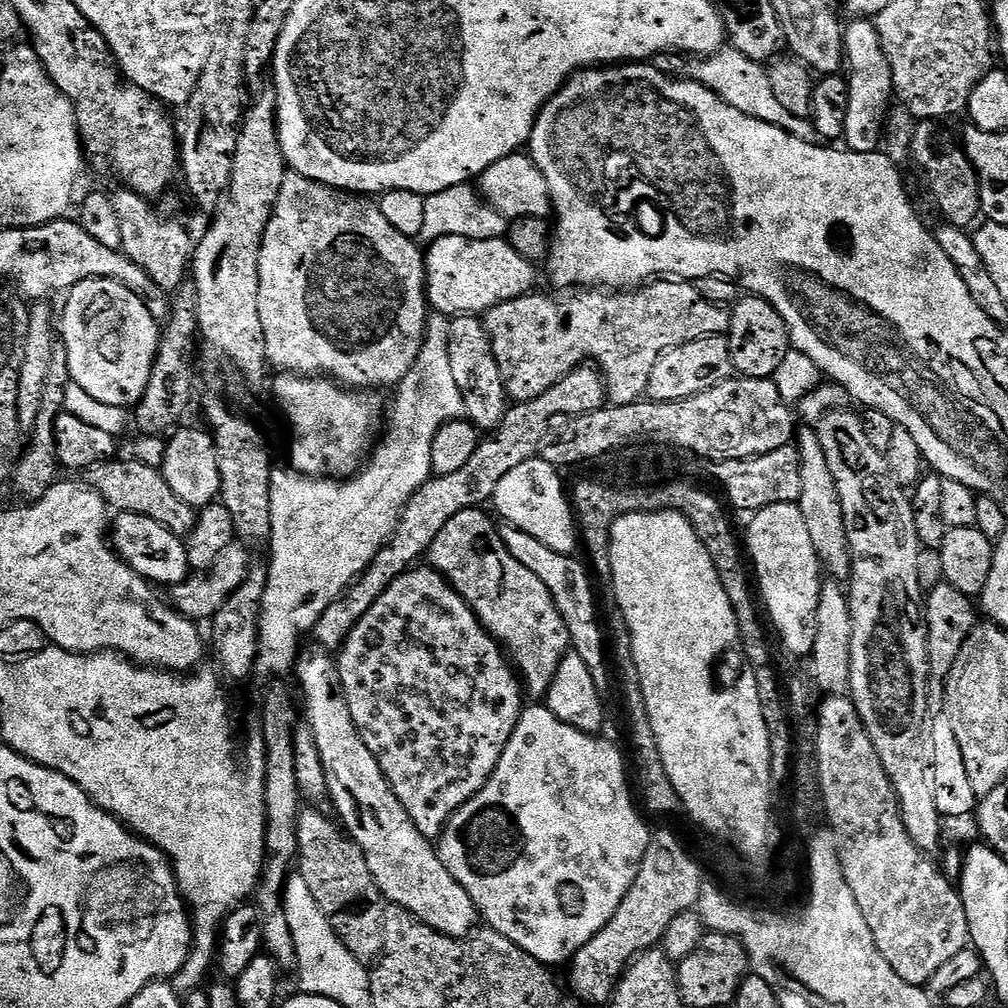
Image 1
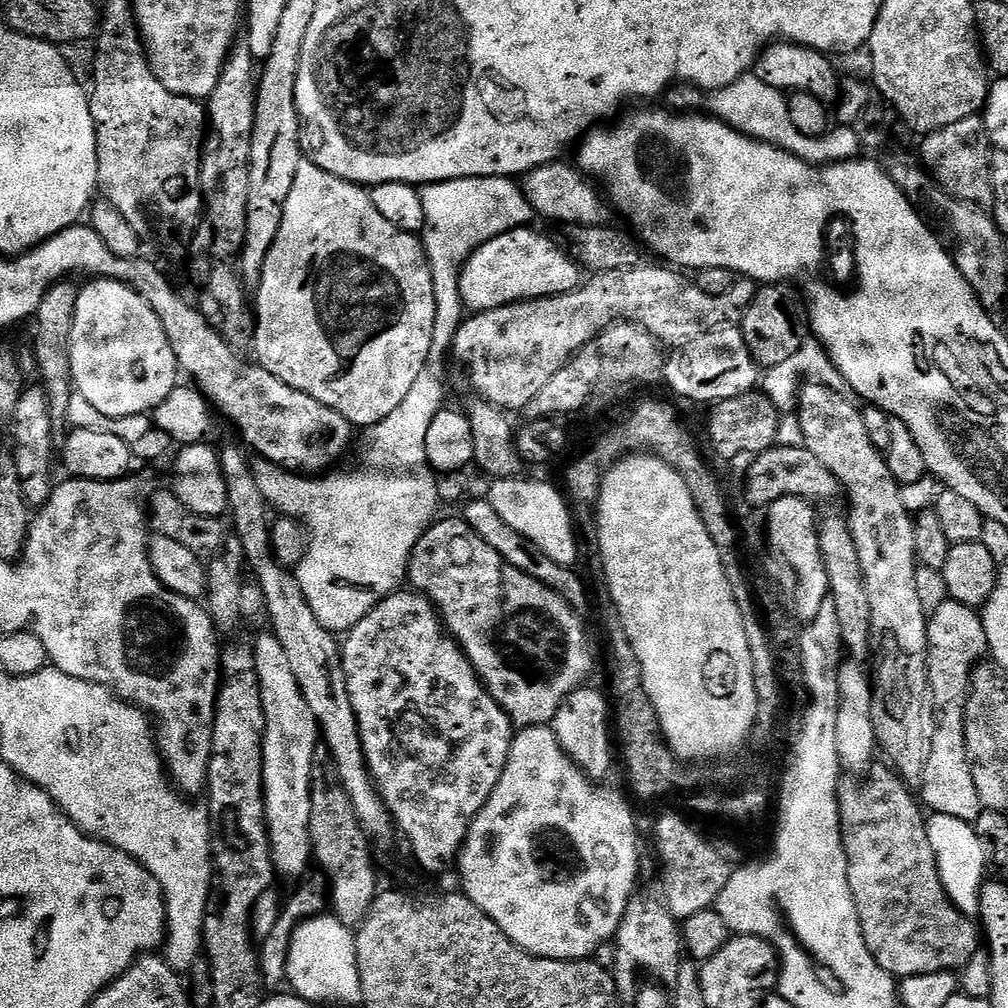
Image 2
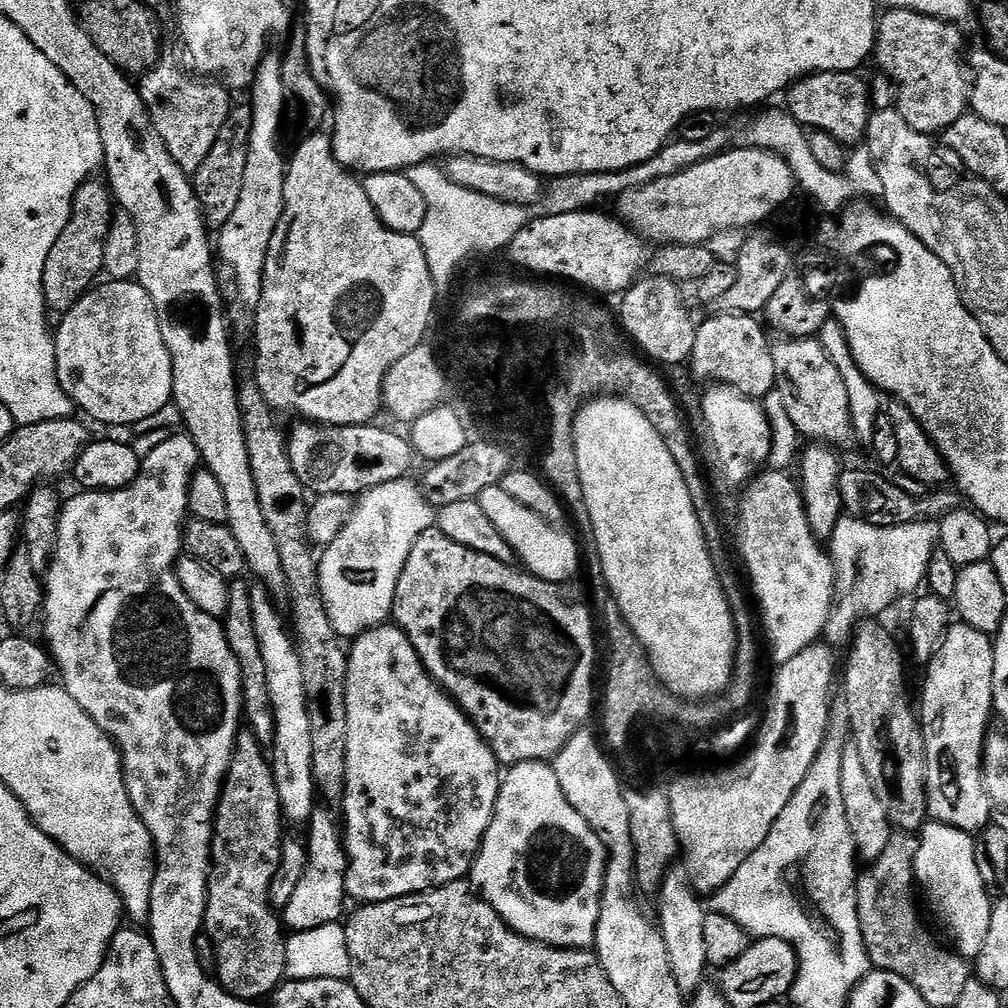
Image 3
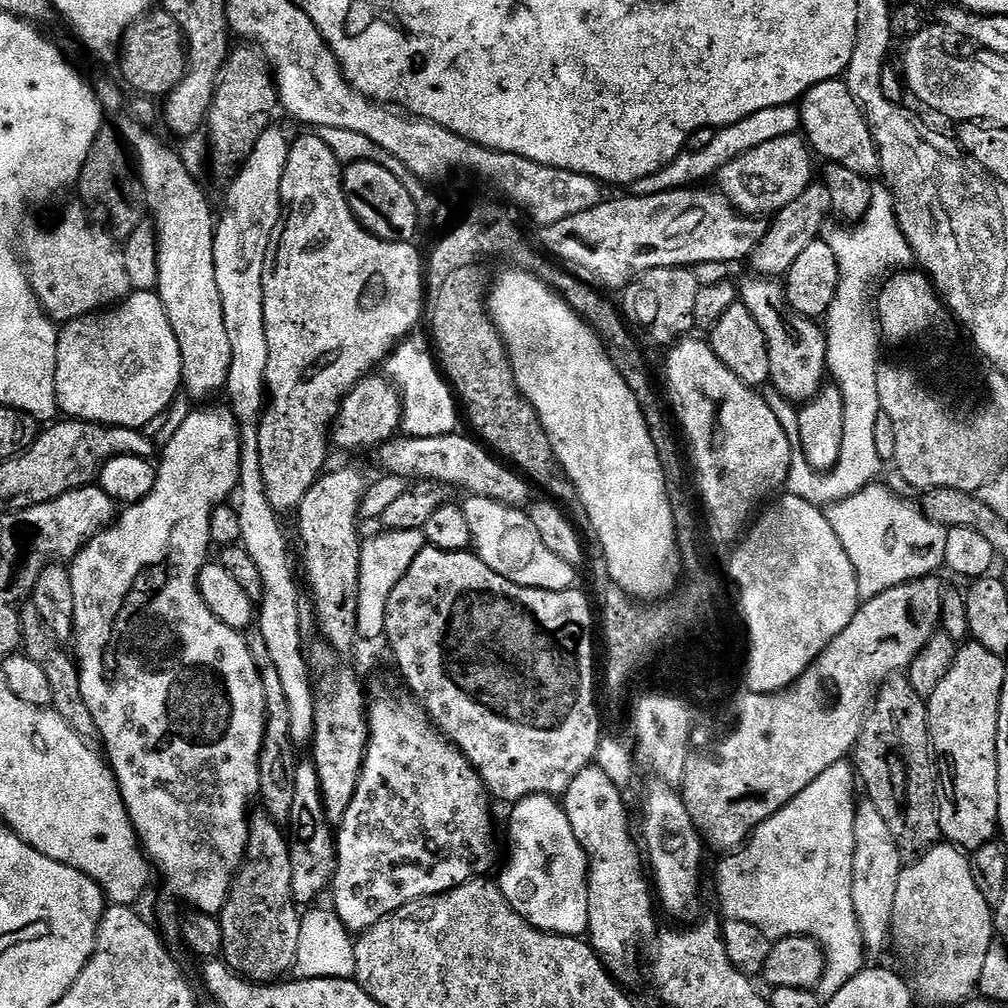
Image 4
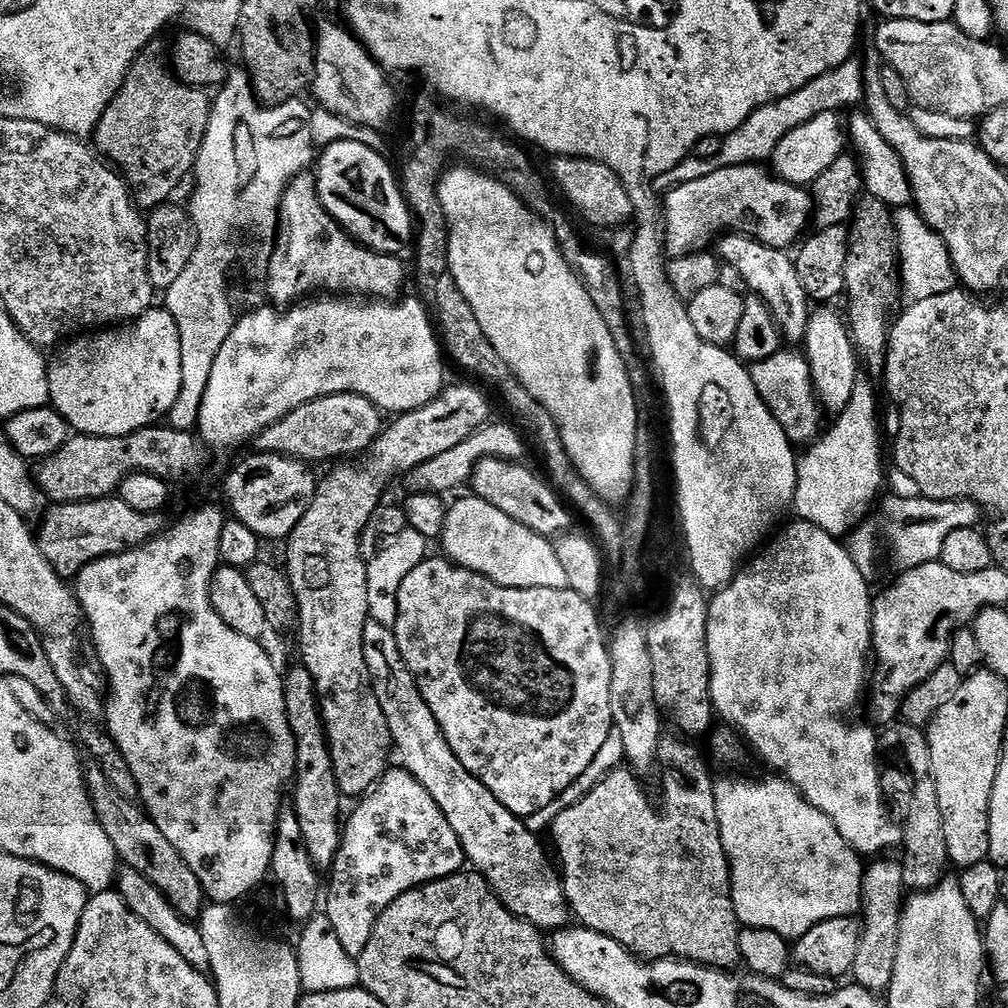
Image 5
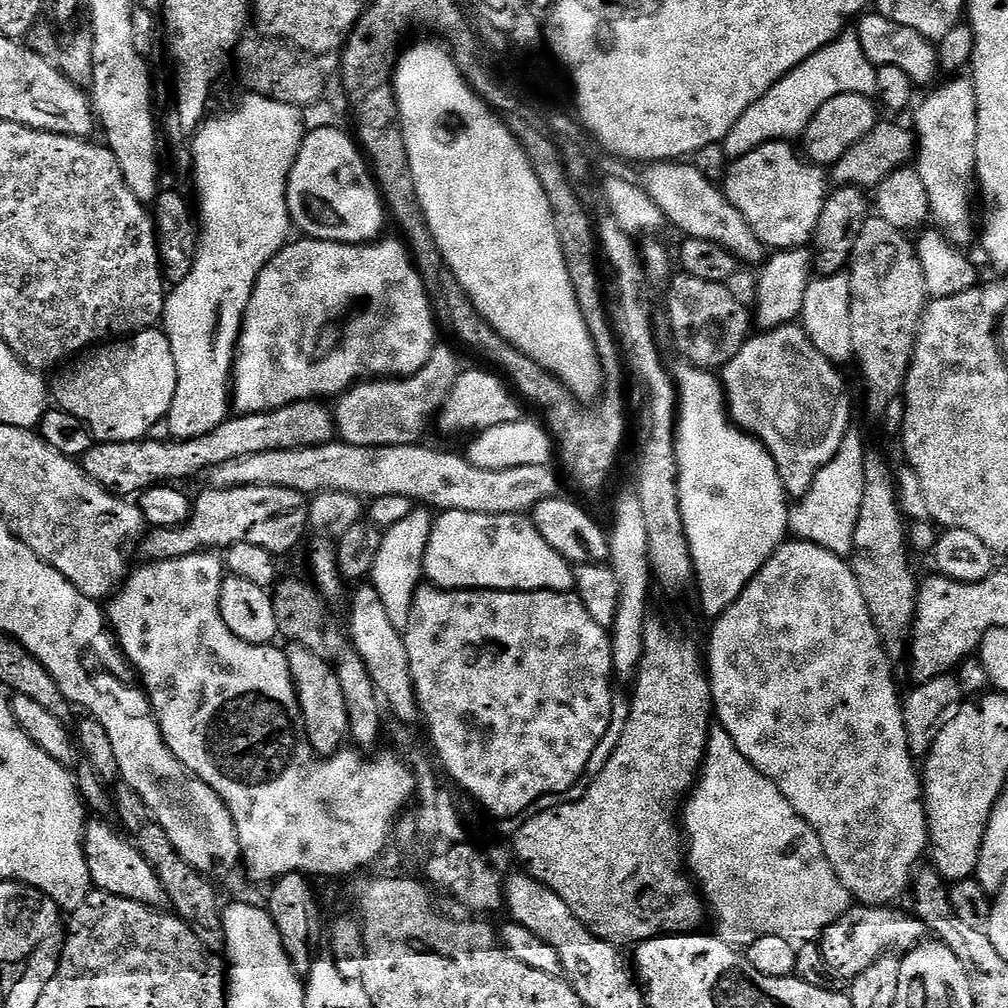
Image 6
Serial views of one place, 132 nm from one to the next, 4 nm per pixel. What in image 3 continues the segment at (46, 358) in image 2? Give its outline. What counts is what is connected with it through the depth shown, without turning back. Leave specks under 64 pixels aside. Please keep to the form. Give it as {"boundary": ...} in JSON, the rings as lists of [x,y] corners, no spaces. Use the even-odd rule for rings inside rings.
{"boundary":[[[89,178],[74,194],[70,222],[58,234],[58,242],[46,257],[46,270],[42,274],[44,301],[53,317],[63,317],[97,283],[96,275],[104,272],[106,238],[110,234],[114,197],[112,189],[103,179]]]}

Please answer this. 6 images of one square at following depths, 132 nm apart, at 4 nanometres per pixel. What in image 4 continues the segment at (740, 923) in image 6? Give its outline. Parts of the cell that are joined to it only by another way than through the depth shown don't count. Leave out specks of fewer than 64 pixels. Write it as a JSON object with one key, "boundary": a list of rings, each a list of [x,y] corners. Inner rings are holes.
{"boundary":[[[847,759],[834,762],[830,770],[818,774],[810,782],[808,792],[797,800],[791,800],[771,820],[762,822],[752,831],[746,843],[733,851],[720,864],[716,872],[716,892],[720,895],[720,908],[729,920],[750,922],[758,926],[766,935],[809,936],[824,948],[824,973],[818,989],[821,1001],[834,998],[850,978],[854,978],[866,967],[866,953],[858,914],[854,914],[854,818],[856,817],[857,797],[852,797],[857,788],[858,777],[855,767]],[[841,788],[846,795],[839,800],[834,793]]]}

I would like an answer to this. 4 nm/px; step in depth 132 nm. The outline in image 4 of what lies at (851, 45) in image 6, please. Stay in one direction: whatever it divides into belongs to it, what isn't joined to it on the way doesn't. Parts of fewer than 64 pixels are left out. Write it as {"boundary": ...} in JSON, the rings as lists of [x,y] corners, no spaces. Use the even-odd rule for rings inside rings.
{"boundary":[[[783,104],[782,106],[770,106],[770,110],[758,110],[758,114],[750,114],[742,118],[742,122],[730,125],[729,128],[719,129],[716,136],[705,148],[685,150],[674,162],[670,162],[662,170],[642,178],[630,185],[633,196],[649,196],[650,194],[662,194],[673,192],[679,188],[690,188],[703,185],[708,179],[715,177],[734,158],[746,154],[750,150],[758,150],[766,142],[774,142],[774,138],[782,138],[799,133],[802,128],[800,109],[796,104]]]}

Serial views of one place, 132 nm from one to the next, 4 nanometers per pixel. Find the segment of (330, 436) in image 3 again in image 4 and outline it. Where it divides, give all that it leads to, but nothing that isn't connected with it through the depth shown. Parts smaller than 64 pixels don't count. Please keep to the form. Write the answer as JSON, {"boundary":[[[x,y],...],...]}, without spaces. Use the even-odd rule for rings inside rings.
{"boundary":[[[459,431],[434,438],[401,435],[379,446],[380,464],[384,467],[385,473],[394,476],[407,478],[416,476],[414,478],[437,481],[447,486],[458,484],[465,488],[465,493],[473,496],[485,496],[496,502],[513,506],[527,505],[529,481],[519,471],[509,467],[503,459],[493,455],[479,439],[471,435],[468,435],[469,437],[460,435]]]}

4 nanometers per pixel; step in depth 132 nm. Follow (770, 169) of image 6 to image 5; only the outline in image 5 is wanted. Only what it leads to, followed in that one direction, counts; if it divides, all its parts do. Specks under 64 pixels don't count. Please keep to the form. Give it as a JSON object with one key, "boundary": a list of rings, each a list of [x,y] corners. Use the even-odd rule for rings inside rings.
{"boundary":[[[760,164],[716,167],[710,174],[677,184],[671,190],[664,200],[662,239],[665,253],[672,258],[705,251],[712,236],[714,240],[721,234],[752,236],[771,248],[788,250],[805,235],[804,227],[812,217],[809,189],[780,179]]]}

